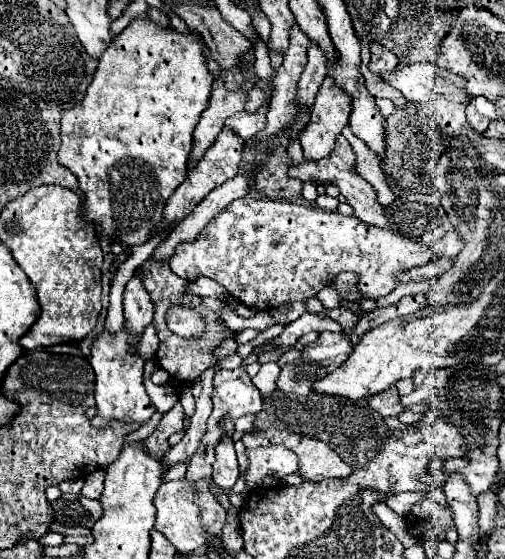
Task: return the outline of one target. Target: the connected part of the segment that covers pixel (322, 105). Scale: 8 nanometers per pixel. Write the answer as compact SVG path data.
M327 76L317 92L311 110L311 122L301 134L305 158L319 160L333 150L335 138L349 124L351 110L351 96L347 96L347 92L341 86L337 86L337 82L331 76Z

